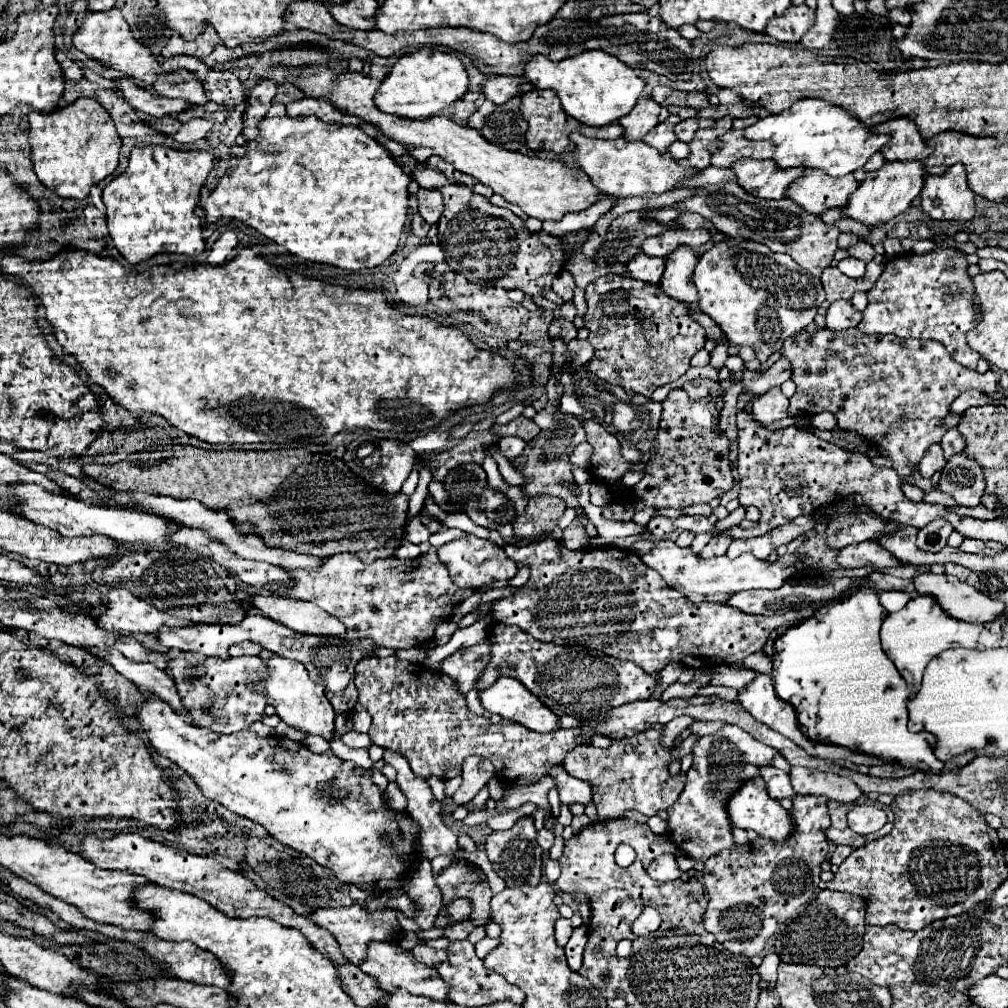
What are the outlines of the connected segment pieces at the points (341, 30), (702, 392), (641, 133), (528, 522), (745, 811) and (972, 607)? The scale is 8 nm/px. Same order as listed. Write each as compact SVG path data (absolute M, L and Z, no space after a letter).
M309 1L291 3L287 7L285 19L299 29L309 29L309 31L327 35L329 39L339 39L339 41L351 43L351 29L339 25L323 3L309 3Z
M693 379L693 381L687 381L683 385L683 389L689 393L691 399L701 399L701 397L707 397L707 395L715 395L717 399L723 395L723 389L717 381L713 379Z
M641 97L641 101L637 101L633 111L627 113L625 117L621 117L621 121L617 121L625 129L623 139L627 139L627 141L643 139L657 125L659 111L661 111L661 107L653 99Z
M537 495L537 497L529 499L525 515L519 515L515 521L515 527L513 527L519 541L543 537L545 531L549 531L551 527L557 527L565 509L567 507L561 497Z
M759 775L753 777L753 781L745 781L745 785L741 785L737 793L733 793L733 799L729 799L729 819L735 827L753 829L757 835L773 841L785 841L785 837L789 837L793 829L793 819L789 811L785 811L775 799L769 797L765 781Z
M923 573L913 577L917 593L931 595L937 603L959 621L975 623L975 621L995 621L1005 613L1003 601L993 601L985 593L977 591L975 587L959 581L951 575L935 575Z

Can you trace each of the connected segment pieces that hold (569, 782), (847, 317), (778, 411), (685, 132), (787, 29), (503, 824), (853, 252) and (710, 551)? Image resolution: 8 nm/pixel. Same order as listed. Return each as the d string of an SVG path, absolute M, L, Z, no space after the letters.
M551 765L547 769L547 775L555 781L555 787L559 789L561 803L565 803L565 805L571 805L571 803L587 805L591 801L591 787L585 781L575 779L569 773L565 773L563 765Z
M835 301L827 311L827 327L833 331L845 331L849 327L857 327L863 313L853 307L851 301Z
M779 387L769 389L761 397L755 397L751 403L751 411L761 425L769 425L773 421L787 417L787 409L789 409L789 399L781 393Z
M687 119L687 121L679 121L675 125L675 135L679 141L691 141L693 139L693 133L699 129L699 123L697 119Z
M791 5L781 17L769 21L765 27L765 35L775 37L781 43L797 43L803 33L809 31L809 25L815 21L815 11L807 5Z
M525 803L517 809L492 817L487 824L493 831L507 830L511 828L515 821L521 818L522 815L531 815L536 808L537 806L534 803Z
M859 241L857 245L853 245L853 247L847 249L847 251L849 251L851 257L861 259L861 261L865 261L865 263L869 263L869 261L875 257L875 249L873 249L869 243L865 243L865 241Z
M713 537L713 539L705 545L705 549L703 549L699 555L705 557L705 559L717 557L717 555L725 555L729 543L731 543L731 537Z

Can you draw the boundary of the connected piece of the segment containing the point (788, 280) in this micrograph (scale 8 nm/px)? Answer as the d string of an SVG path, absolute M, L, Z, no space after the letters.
M743 241L743 243L739 243L737 247L729 247L727 243L715 243L713 249L709 249L705 255L701 255L701 259L699 259L697 267L695 267L693 281L695 281L697 289L699 289L699 309L701 309L703 313L707 313L707 315L721 327L721 331L725 333L725 337L727 337L731 343L735 343L735 345L749 345L749 347L755 351L755 355L757 355L759 361L767 361L775 351L781 351L783 343L785 343L789 337L801 333L801 331L813 321L813 317L817 315L819 305L825 301L825 291L823 291L823 285L821 285L821 279L819 279L819 277L813 277L813 275L805 273L805 269L801 269L789 255L785 255L785 253L773 253L767 245L761 245L761 243L755 243L755 241Z

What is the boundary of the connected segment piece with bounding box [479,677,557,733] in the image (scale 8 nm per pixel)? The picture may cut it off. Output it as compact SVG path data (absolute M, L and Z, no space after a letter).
M499 677L491 687L479 691L479 701L489 713L497 713L531 731L551 733L557 729L557 715L517 679Z

